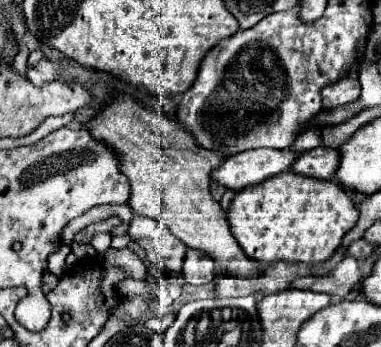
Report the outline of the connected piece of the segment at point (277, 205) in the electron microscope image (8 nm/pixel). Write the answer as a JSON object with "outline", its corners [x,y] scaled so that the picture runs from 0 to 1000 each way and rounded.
{"outline":[[[748,493],[680,533],[643,539],[612,568],[596,637],[643,735],[675,752],[843,758],[895,706],[900,677],[937,643],[942,608],[890,527]]]}

